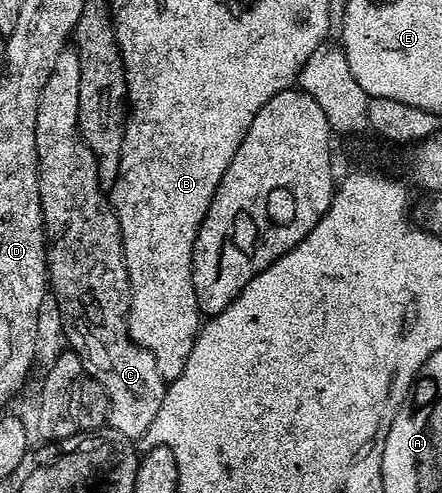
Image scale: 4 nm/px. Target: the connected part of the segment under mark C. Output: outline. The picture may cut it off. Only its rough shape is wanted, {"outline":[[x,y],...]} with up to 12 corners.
{"outline":[[80,59],[38,93],[41,176],[106,289],[100,323],[64,323],[108,425],[145,438],[166,394],[130,340],[118,217],[78,131]]}

